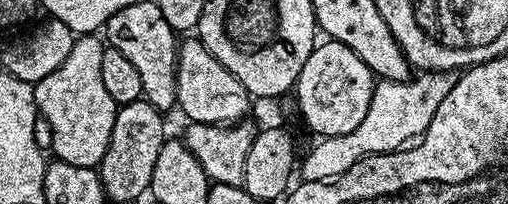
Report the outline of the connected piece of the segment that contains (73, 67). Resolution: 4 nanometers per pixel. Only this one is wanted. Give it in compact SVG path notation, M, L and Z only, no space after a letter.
M100 34L77 37L67 59L53 73L33 84L33 100L40 118L53 134L52 154L67 161L67 165L96 168L111 141L119 105L111 101L103 86L105 48Z

